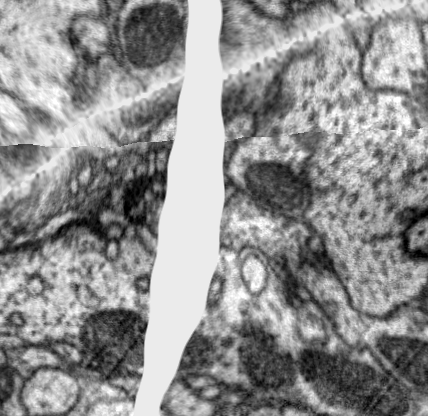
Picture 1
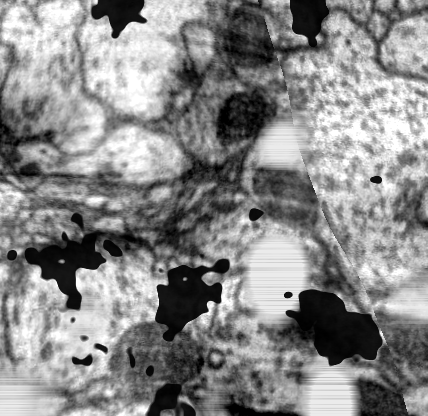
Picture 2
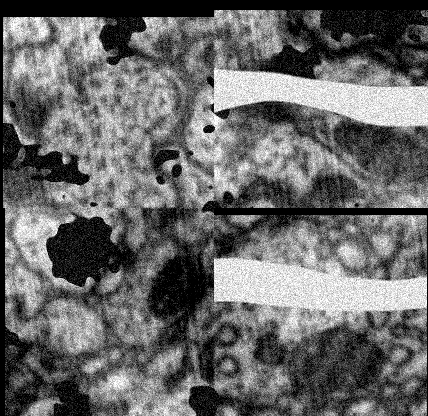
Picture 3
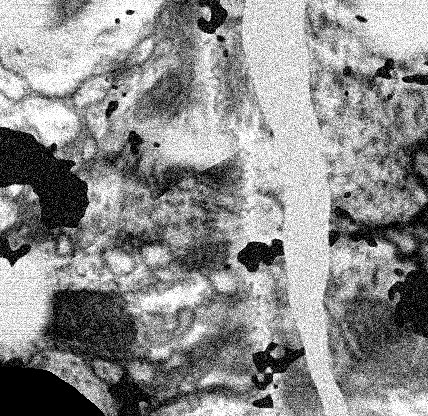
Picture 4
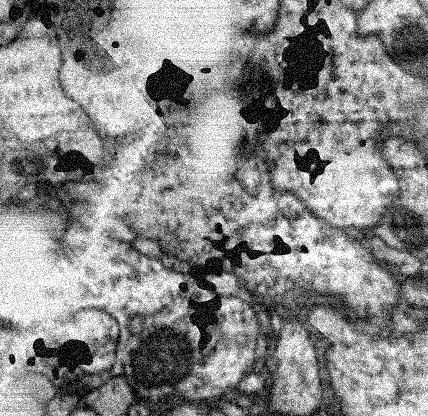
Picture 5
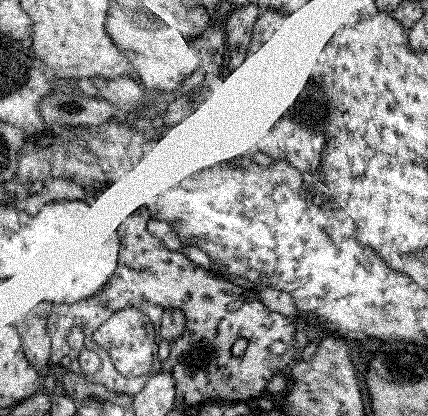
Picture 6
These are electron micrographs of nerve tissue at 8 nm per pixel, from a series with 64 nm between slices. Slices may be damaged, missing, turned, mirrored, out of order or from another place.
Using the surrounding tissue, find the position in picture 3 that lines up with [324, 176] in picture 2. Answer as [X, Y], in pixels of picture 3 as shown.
[66, 187]

